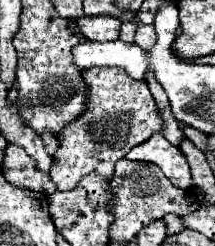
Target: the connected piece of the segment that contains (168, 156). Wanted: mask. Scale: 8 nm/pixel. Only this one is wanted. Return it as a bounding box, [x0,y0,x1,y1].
[125,133,191,189]

